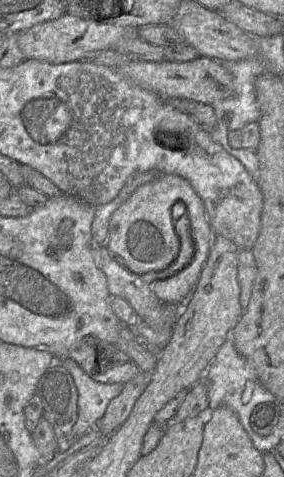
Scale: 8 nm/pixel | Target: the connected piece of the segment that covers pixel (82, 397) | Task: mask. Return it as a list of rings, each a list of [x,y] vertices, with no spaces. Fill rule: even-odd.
[[[72,359],[57,360],[57,362],[69,371],[77,388],[78,418],[73,426],[73,434],[78,438],[96,427],[109,402],[121,393],[124,384],[97,382]]]

